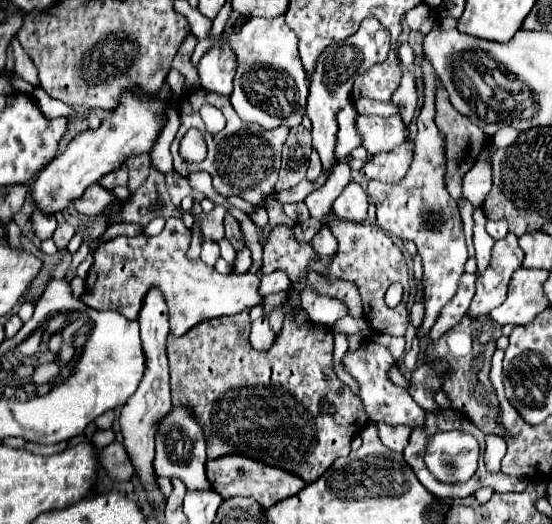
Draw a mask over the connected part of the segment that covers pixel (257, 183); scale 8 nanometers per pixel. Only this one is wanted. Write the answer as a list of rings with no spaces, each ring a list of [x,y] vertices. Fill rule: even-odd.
[[[204,89],[186,91],[184,93],[184,97],[180,101],[180,121],[182,121],[182,125],[178,129],[176,139],[172,141],[172,147],[170,147],[172,157],[174,157],[174,171],[178,175],[182,175],[182,177],[186,177],[186,173],[190,173],[190,171],[206,171],[206,173],[210,173],[212,185],[220,195],[224,195],[224,197],[226,195],[238,195],[248,203],[256,203],[256,205],[264,205],[266,207],[266,199],[272,195],[274,185],[278,181],[280,151],[282,151],[284,141],[286,141],[288,129],[286,127],[278,127],[278,129],[266,131],[266,129],[260,129],[254,123],[244,123],[236,115],[236,111],[234,111],[234,107],[230,105],[228,99],[222,99],[220,95],[214,95],[214,93],[204,91]],[[186,101],[188,101],[188,109],[184,107]],[[204,103],[210,103],[210,105],[218,107],[224,113],[224,117],[226,117],[224,131],[220,131],[216,135],[208,135],[208,131],[204,127],[204,121],[202,121],[200,113],[198,113]],[[188,129],[198,129],[206,139],[208,155],[200,163],[188,163],[180,155],[180,141],[186,135]]]

